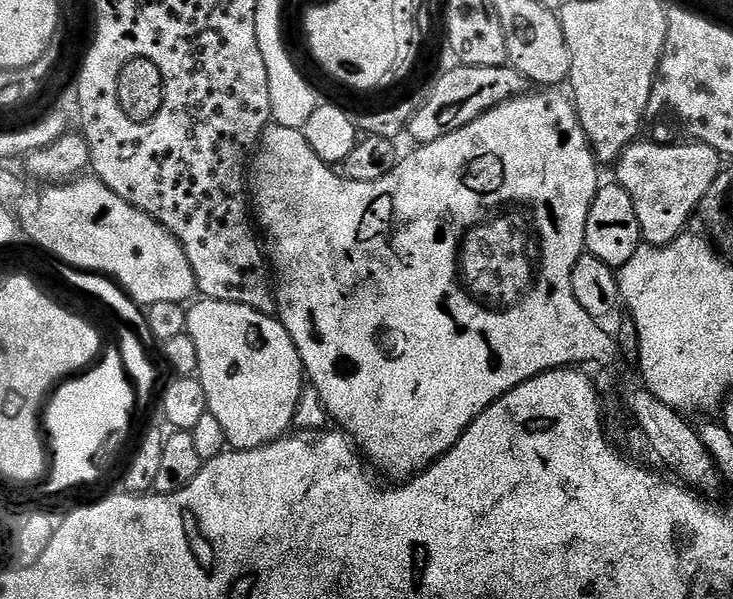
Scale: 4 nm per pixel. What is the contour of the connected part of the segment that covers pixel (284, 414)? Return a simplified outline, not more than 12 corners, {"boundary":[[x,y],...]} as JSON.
{"boundary":[[197,299],[198,379],[229,449],[292,428],[304,363],[275,315]]}

